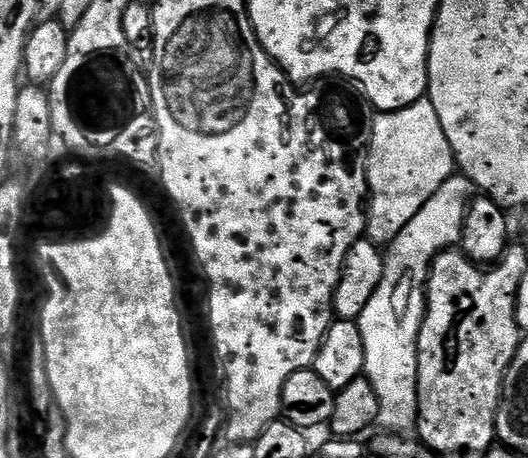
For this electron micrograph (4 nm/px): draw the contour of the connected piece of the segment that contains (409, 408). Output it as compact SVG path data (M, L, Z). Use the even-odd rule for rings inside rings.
M455 173L439 185L435 197L407 221L384 252L385 268L379 289L367 301L367 309L355 321L363 337L364 378L379 397L377 423L389 433L409 433L417 425L417 338L425 320L425 284L438 255L461 242L465 212L474 198L475 188L468 177Z

